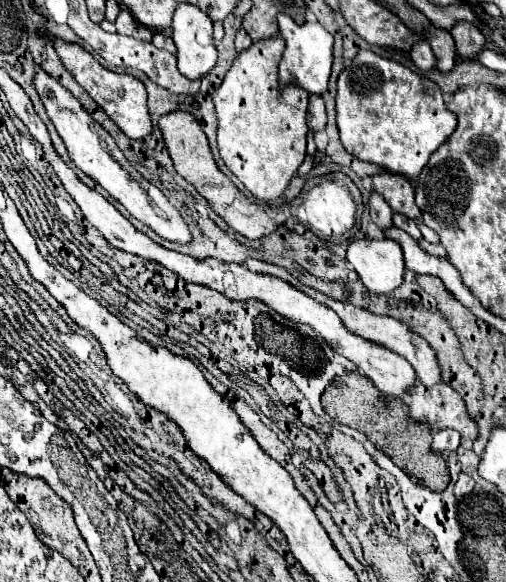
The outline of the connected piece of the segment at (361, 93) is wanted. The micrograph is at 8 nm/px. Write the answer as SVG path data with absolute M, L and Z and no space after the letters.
M360 50L352 66L344 68L338 78L338 94L336 94L336 122L340 130L340 140L344 148L364 160L378 164L386 168L390 174L402 174L402 176L418 176L422 168L428 164L430 154L444 144L450 134L456 130L456 116L446 110L446 104L442 100L442 90L428 78L412 72L410 68L382 58L370 50Z

